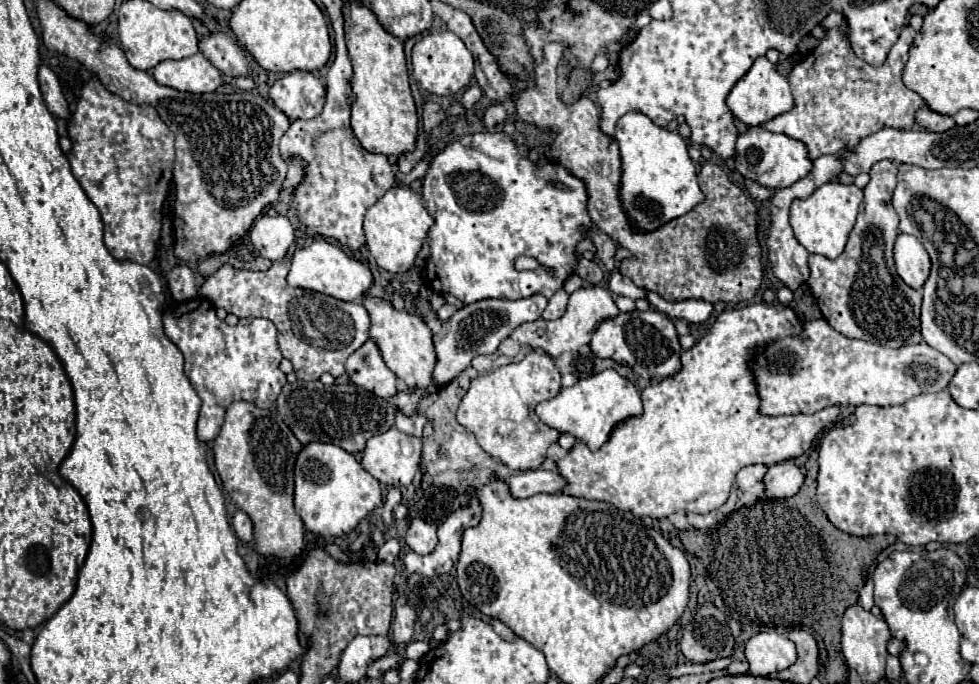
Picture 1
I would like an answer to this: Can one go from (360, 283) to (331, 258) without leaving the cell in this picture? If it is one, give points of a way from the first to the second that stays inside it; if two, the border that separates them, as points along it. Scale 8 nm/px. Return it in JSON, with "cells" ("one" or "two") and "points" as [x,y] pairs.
{"cells":"one","points":[[343,260]]}

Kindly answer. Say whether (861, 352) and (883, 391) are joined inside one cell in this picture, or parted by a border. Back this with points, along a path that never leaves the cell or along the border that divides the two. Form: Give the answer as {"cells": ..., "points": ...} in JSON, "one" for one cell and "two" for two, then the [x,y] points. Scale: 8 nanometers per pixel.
{"cells":"one","points":[[872,370]]}

